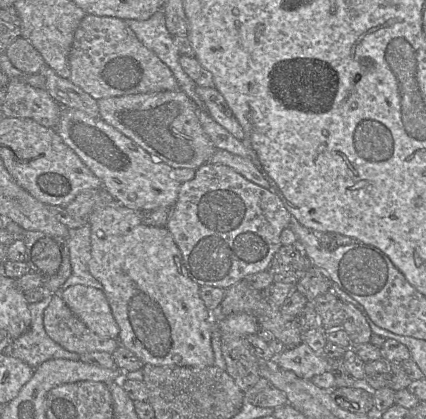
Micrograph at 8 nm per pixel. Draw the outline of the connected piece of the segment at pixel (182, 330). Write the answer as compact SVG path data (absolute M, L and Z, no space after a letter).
M121 203L94 210L88 224L91 229L89 272L103 286L119 326L120 345L132 351L144 364L192 368L214 366L211 344L213 314L200 297L201 286L189 277L181 252L167 227L144 224L140 211Z

